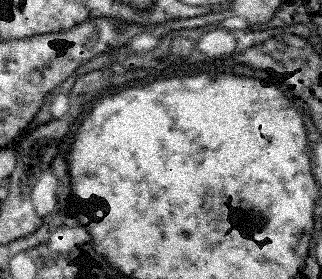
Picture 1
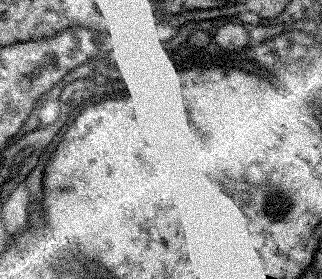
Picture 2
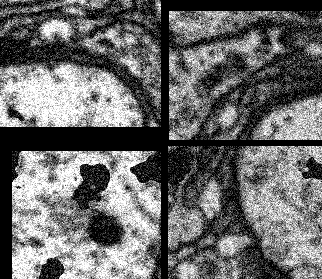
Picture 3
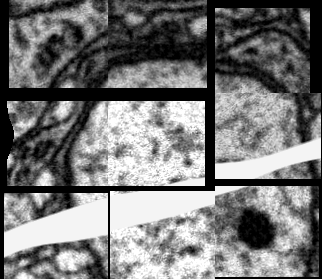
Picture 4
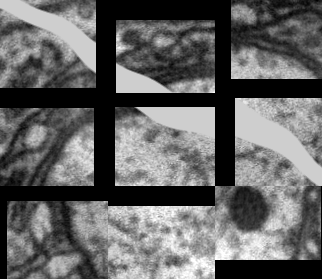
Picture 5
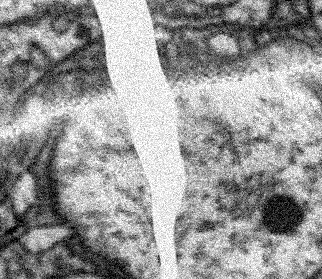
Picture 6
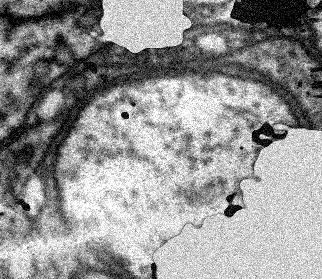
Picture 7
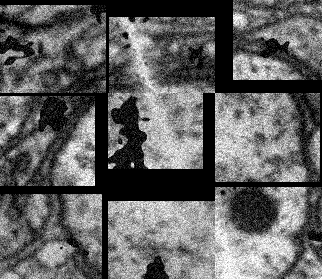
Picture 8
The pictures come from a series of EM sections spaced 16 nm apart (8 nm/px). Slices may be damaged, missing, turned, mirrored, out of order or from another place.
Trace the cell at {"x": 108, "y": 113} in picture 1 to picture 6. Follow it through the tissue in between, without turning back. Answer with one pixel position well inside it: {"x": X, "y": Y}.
{"x": 234, "y": 181}

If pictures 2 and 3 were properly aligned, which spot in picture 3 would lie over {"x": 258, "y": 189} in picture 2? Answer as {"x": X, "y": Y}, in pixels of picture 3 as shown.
{"x": 84, "y": 214}

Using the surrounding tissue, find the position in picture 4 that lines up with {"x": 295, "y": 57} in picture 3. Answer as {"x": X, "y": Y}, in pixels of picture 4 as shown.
{"x": 113, "y": 27}

